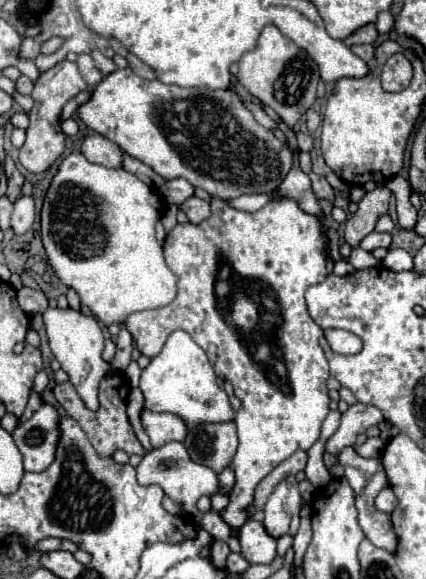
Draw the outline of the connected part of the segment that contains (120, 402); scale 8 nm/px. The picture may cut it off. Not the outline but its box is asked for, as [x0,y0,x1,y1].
[54,372,146,456]

